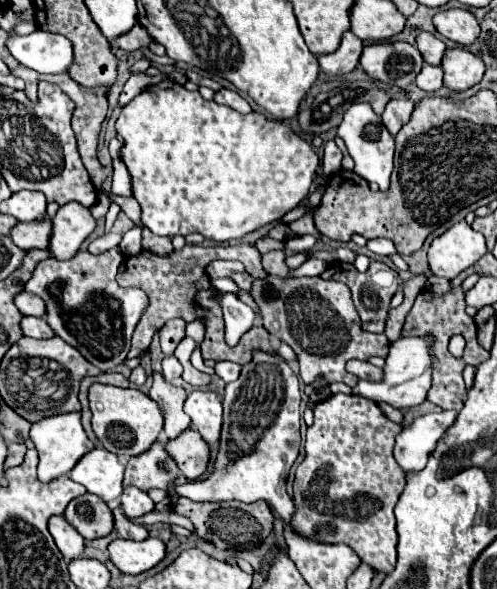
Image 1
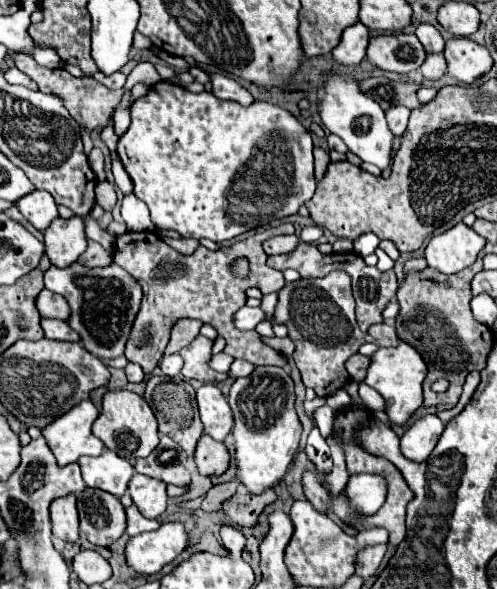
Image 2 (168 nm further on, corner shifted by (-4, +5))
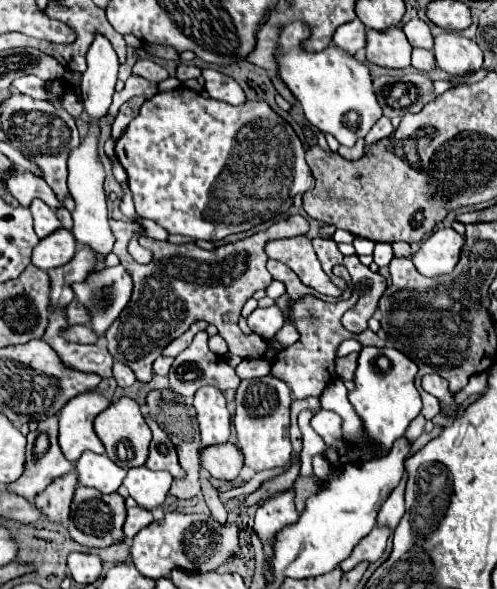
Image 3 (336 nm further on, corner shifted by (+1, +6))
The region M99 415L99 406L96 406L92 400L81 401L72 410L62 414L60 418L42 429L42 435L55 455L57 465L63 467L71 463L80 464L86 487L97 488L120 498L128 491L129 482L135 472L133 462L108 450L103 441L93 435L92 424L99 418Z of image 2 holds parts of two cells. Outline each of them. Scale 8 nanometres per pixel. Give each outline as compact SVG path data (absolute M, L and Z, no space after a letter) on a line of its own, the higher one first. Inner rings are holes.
M87 399L42 429L44 440L55 455L57 465L63 467L78 463L83 455L101 455L105 444L92 432L92 424L99 415L99 406Z
M103 448L101 455L83 455L78 464L86 487L97 488L120 498L126 491L134 474L133 462L117 456L115 452Z

